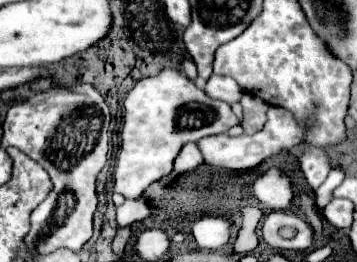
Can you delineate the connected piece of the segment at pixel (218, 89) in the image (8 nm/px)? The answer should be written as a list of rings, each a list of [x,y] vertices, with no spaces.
[[[212,75],[212,77],[208,79],[204,91],[206,91],[212,99],[220,99],[220,101],[226,101],[226,103],[236,103],[236,101],[242,99],[240,87],[236,85],[234,79],[228,79],[228,77]]]

